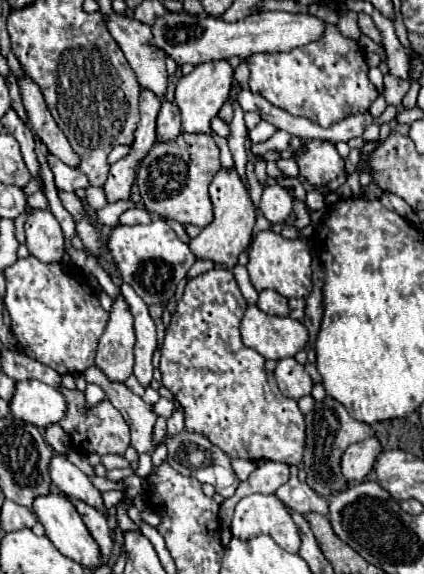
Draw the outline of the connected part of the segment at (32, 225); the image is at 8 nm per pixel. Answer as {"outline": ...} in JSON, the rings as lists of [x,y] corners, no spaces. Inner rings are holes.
{"outline":[[[31,211],[25,223],[27,249],[43,263],[61,263],[65,255],[65,237],[51,211]]]}

